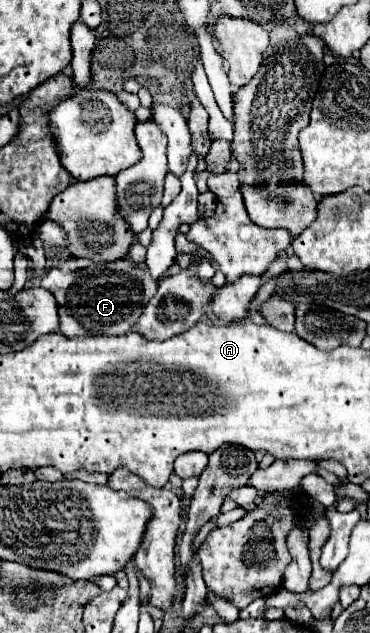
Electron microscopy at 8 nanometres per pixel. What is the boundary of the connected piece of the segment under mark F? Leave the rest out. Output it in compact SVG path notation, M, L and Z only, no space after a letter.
M119 260L115 264L109 264L105 268L99 268L99 274L87 274L85 270L75 270L67 272L61 268L51 268L43 278L41 278L41 288L49 290L59 308L59 332L67 338L75 336L99 336L99 334L109 334L109 336L121 336L127 334L137 318L143 312L143 306L157 294L159 282L149 274L145 264L135 264L133 260Z

